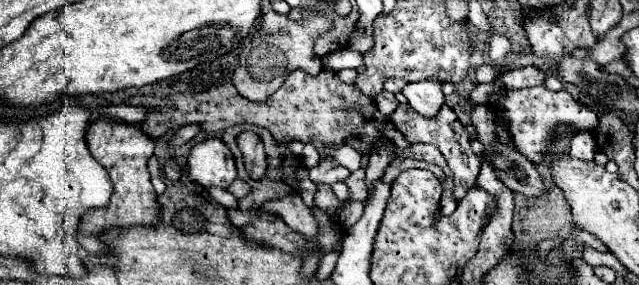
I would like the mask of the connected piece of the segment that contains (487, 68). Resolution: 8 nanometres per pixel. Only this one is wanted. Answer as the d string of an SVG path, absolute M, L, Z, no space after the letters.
M482 65L476 70L476 79L479 83L492 83L496 75L496 70L490 65Z

